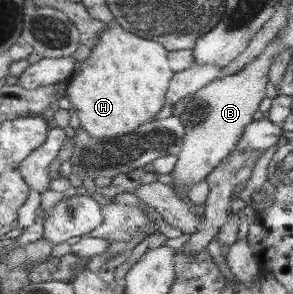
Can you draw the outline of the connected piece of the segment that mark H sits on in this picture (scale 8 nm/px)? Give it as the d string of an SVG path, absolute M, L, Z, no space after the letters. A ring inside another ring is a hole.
M112 22L99 35L98 45L90 58L80 64L67 88L67 95L82 129L94 139L109 142L155 120L155 115L166 105L166 93L174 75L164 45L130 33Z

